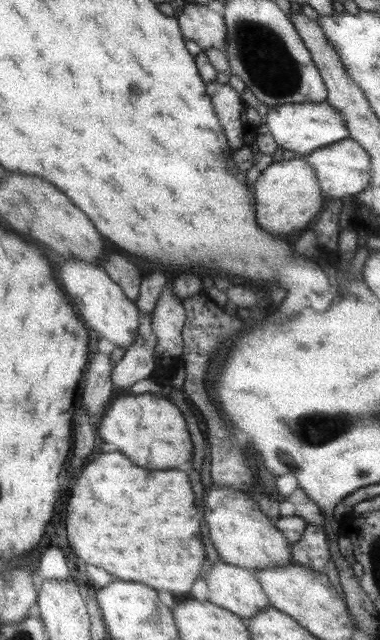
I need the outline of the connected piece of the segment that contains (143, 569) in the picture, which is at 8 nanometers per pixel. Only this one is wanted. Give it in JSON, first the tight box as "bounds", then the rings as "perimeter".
{"bounds":[68,452,206,594],"perimeter":[[[106,452],[90,462],[74,486],[68,506],[68,532],[76,554],[88,564],[106,568],[110,574],[128,580],[144,582],[158,592],[190,594],[200,578],[206,560],[206,546],[202,542],[200,510],[190,476],[182,470],[144,470],[120,452]]]}

